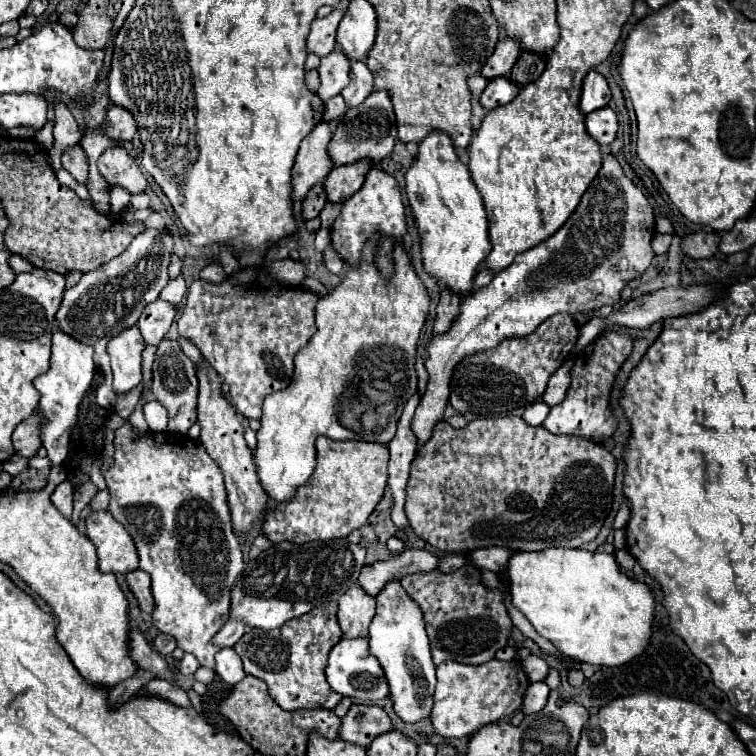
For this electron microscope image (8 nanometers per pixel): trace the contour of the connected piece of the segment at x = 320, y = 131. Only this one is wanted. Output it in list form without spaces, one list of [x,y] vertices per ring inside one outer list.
[[[320,122],[300,144],[298,156],[296,156],[296,164],[292,168],[292,186],[294,186],[294,200],[300,200],[306,196],[306,192],[314,186],[324,182],[324,178],[330,174],[330,170],[334,168],[334,162],[328,156],[328,140],[332,138],[332,130],[326,122]]]

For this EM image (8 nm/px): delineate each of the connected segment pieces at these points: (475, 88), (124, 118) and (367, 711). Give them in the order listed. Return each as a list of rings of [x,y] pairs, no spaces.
[[[478,72],[478,74],[470,74],[468,76],[468,86],[470,86],[470,92],[472,92],[472,96],[476,94],[476,92],[480,92],[482,94],[482,90],[486,88],[486,84],[488,84],[488,80]]]
[[[112,106],[108,112],[108,124],[102,128],[102,132],[114,140],[132,140],[138,126],[136,120],[130,116],[130,112],[126,112],[126,108],[122,106]]]
[[[352,704],[348,714],[342,718],[338,738],[368,748],[374,736],[380,736],[390,728],[392,728],[392,722],[380,706]]]

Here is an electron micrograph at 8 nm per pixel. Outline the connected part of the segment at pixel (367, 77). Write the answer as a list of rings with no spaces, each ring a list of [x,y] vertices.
[[[354,62],[352,72],[350,72],[350,84],[342,90],[342,98],[348,108],[362,104],[374,90],[374,80],[372,72],[364,62]]]

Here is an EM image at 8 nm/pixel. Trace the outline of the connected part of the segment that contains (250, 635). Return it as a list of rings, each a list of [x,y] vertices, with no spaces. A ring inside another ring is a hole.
[[[328,602],[310,610],[306,616],[286,622],[282,628],[262,632],[262,628],[246,628],[244,636],[234,644],[234,650],[244,662],[244,672],[266,682],[270,696],[282,710],[326,708],[332,710],[342,696],[326,682],[326,660],[330,648],[342,638],[338,628],[338,604]]]

